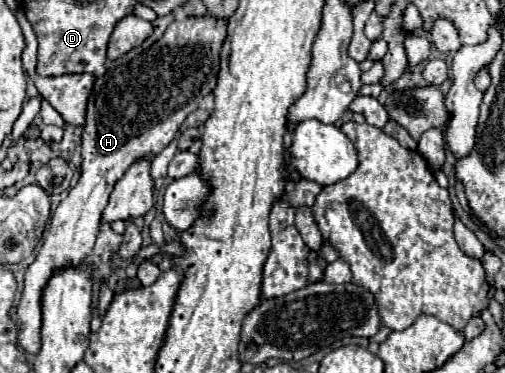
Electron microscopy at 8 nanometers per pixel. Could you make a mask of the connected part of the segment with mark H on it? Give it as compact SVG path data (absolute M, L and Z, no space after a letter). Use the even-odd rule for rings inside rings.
M211 16L185 18L181 22L175 20L149 50L141 52L127 64L119 64L119 66L107 70L105 76L95 80L95 86L93 86L93 92L91 92L89 104L87 104L87 122L83 126L81 178L79 178L77 186L69 190L69 196L57 206L57 210L51 218L49 230L45 234L43 248L37 254L35 262L25 272L25 290L23 290L21 302L17 306L17 326L19 326L17 340L25 352L37 354L41 350L41 338L39 338L41 304L39 302L41 302L43 286L47 284L49 276L55 270L65 268L65 266L77 266L85 256L91 254L95 238L99 234L101 214L103 214L103 208L107 206L113 186L123 178L123 174L129 170L129 166L137 158L141 158L141 156L153 158L155 154L159 154L175 138L183 120L199 108L201 98L207 96L209 92L213 92L213 88L217 84L217 76L219 76L219 54L221 54L221 46L225 40L225 30L227 30L227 22L215 20Z

